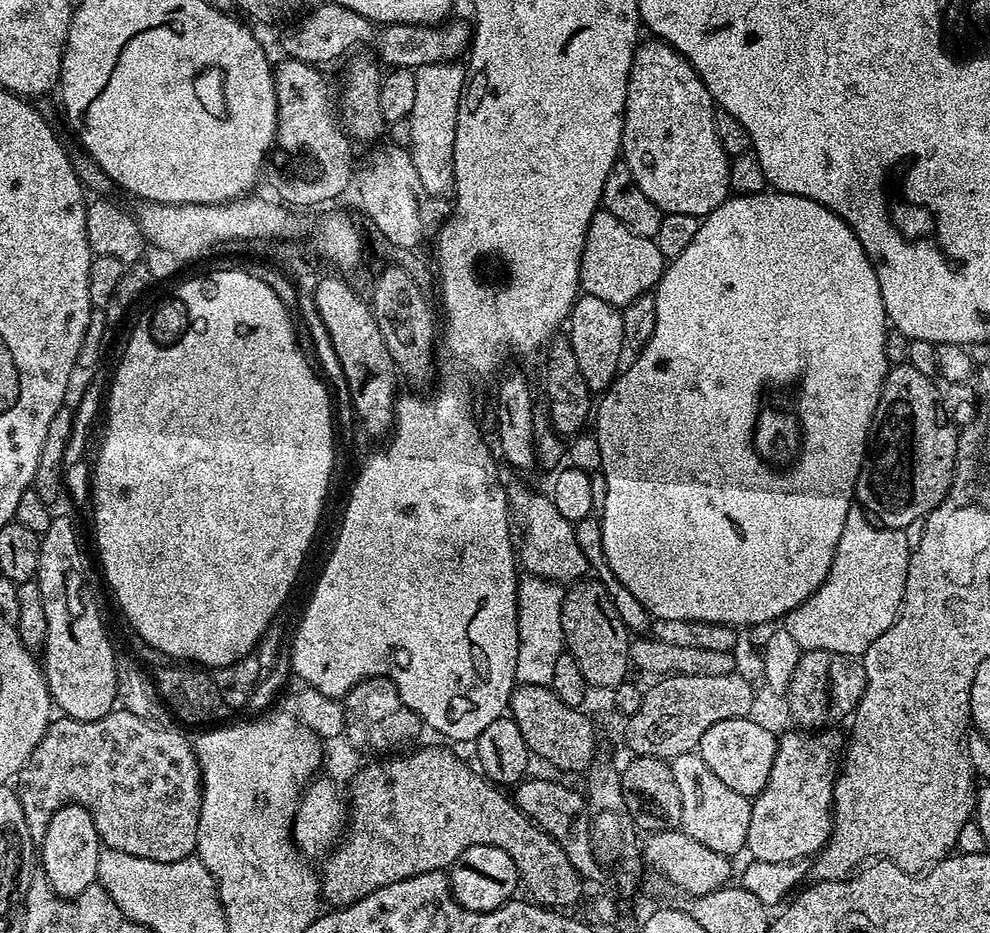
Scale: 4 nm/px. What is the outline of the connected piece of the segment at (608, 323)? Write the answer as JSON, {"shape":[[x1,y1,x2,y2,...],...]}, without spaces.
{"shape":[[587,294,577,295,576,303,572,305,570,319,566,324,566,339,574,350,574,358,578,358,578,370,582,370,582,378,586,378,586,386,594,394,603,394,616,380,621,371,620,355,626,352,623,338,621,309,610,302,602,302,602,298,594,298]]}

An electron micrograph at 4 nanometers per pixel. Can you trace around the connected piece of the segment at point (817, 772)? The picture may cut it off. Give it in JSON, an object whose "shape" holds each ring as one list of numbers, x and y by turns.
{"shape":[[835,727,792,731,796,732,788,732,777,739,774,766,770,766,770,778,764,789,752,800,746,852,753,860,774,863,807,860,815,857,832,836,832,795,838,771,836,763,846,748,845,733,836,732,840,730]]}

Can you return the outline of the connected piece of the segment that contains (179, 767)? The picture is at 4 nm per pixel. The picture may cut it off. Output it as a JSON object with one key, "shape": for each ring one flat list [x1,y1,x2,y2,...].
{"shape":[[115,708,112,712,96,720,76,720,65,716,57,717,49,724,42,741,35,747,33,754,24,764,23,770,18,777,18,795,23,810,23,817,26,819,27,830,30,832,34,844,43,843,46,827,49,826,50,818,56,813,60,806,66,804,78,804,90,813,94,818,95,828,98,830,101,843,105,847,120,850,135,857,148,858,151,861,174,862,182,861,195,853,197,844,198,818,201,808,201,790,203,784,200,778,200,767,197,764,196,751,190,740,186,740,178,730,159,729,158,727,138,718,121,708]]}

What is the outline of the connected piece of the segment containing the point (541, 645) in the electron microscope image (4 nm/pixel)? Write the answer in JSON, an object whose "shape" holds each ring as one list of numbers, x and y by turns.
{"shape":[[525,575,516,586,516,609,518,610,518,658,516,659,516,679,530,686,551,685,554,678,554,662,565,655,562,630,562,604,565,589,554,580,543,580,541,576]]}

